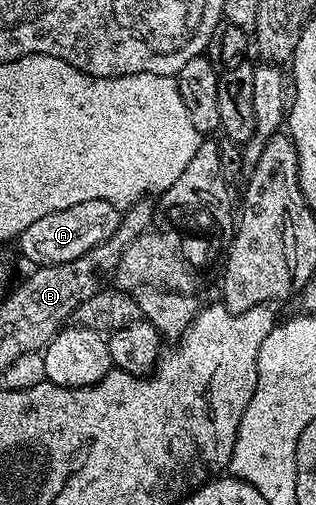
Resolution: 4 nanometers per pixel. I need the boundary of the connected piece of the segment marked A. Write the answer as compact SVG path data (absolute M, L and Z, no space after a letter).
M87 200L36 219L20 233L16 244L33 266L54 266L78 259L79 255L104 242L117 230L120 218L119 208L108 200Z

